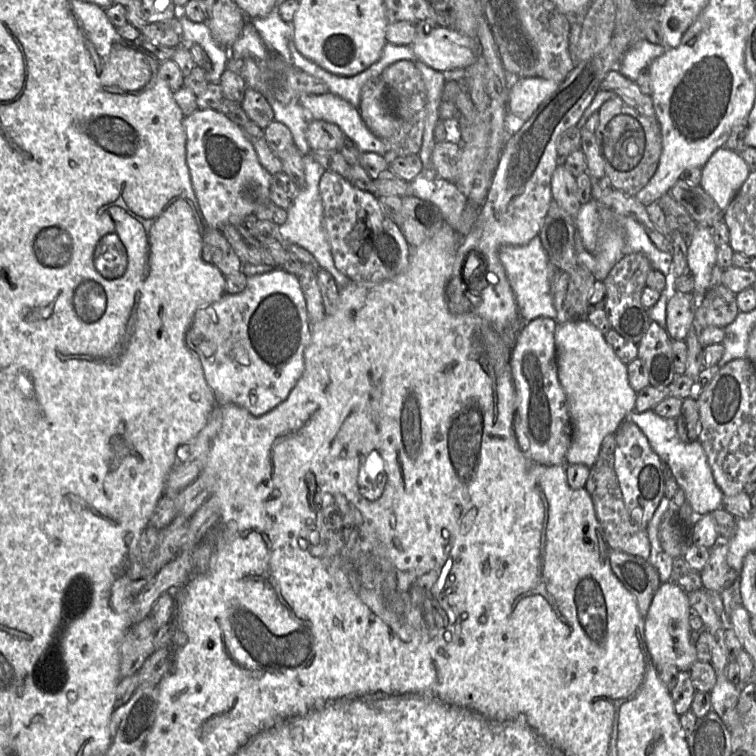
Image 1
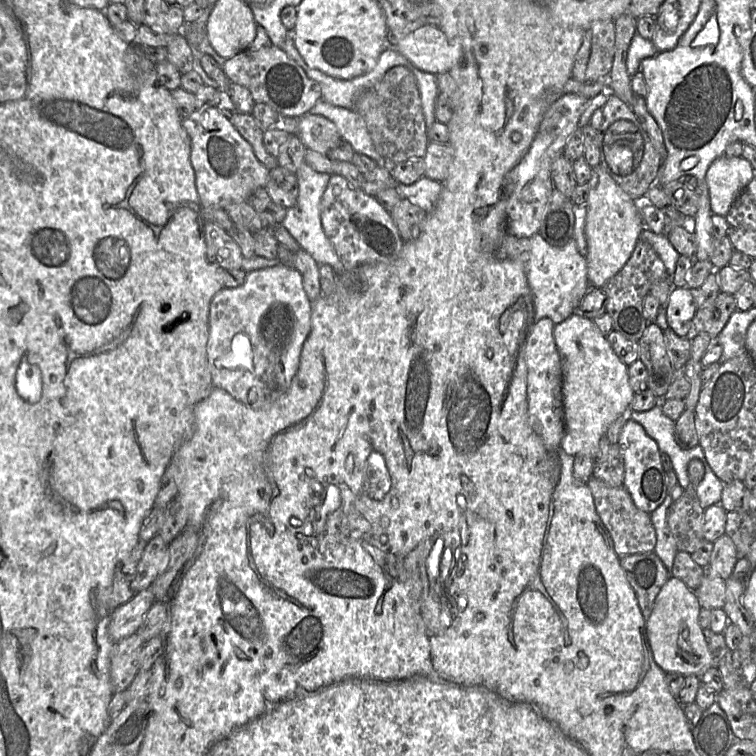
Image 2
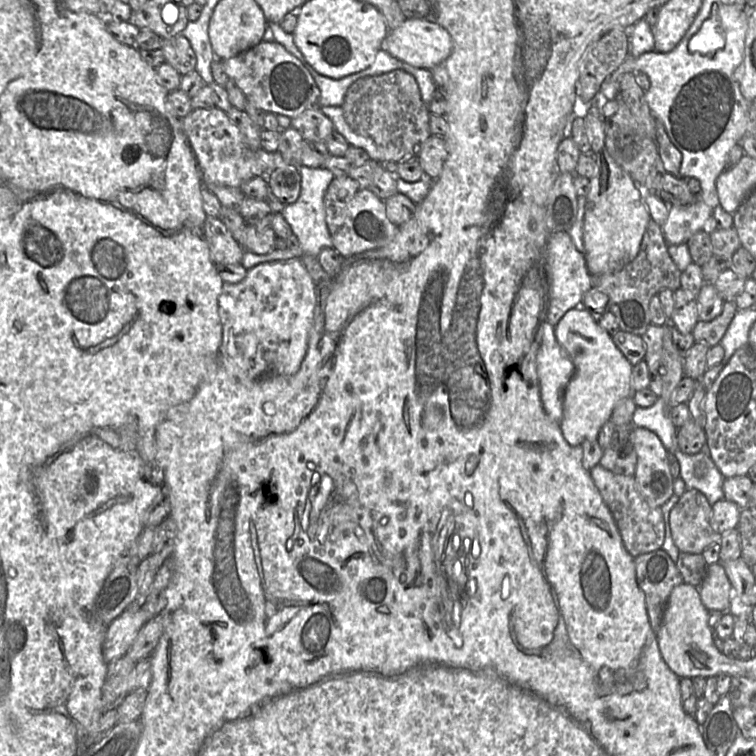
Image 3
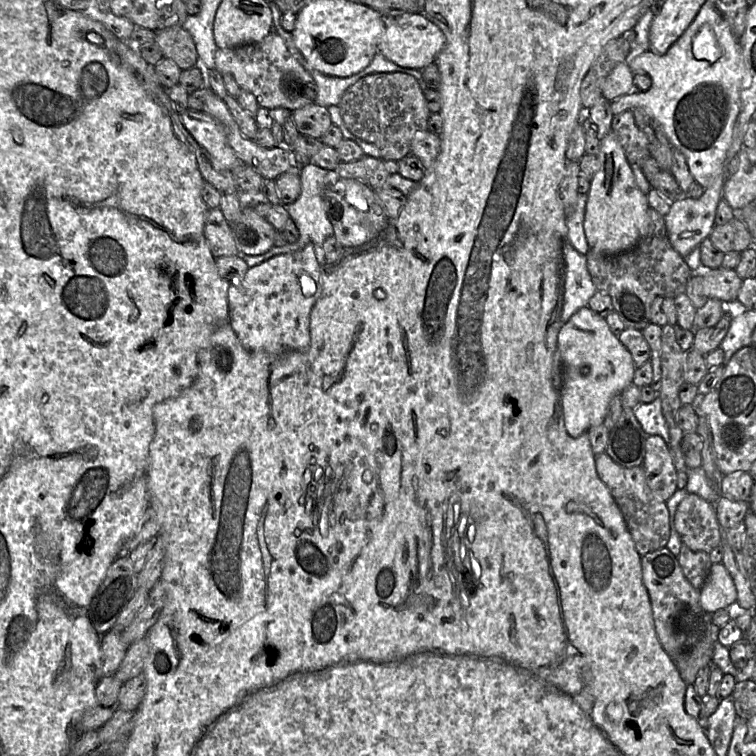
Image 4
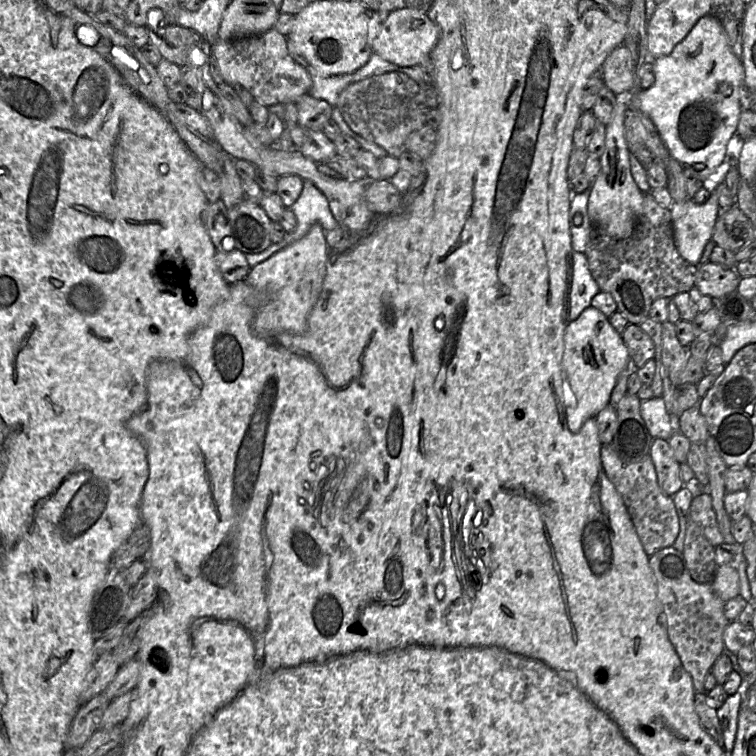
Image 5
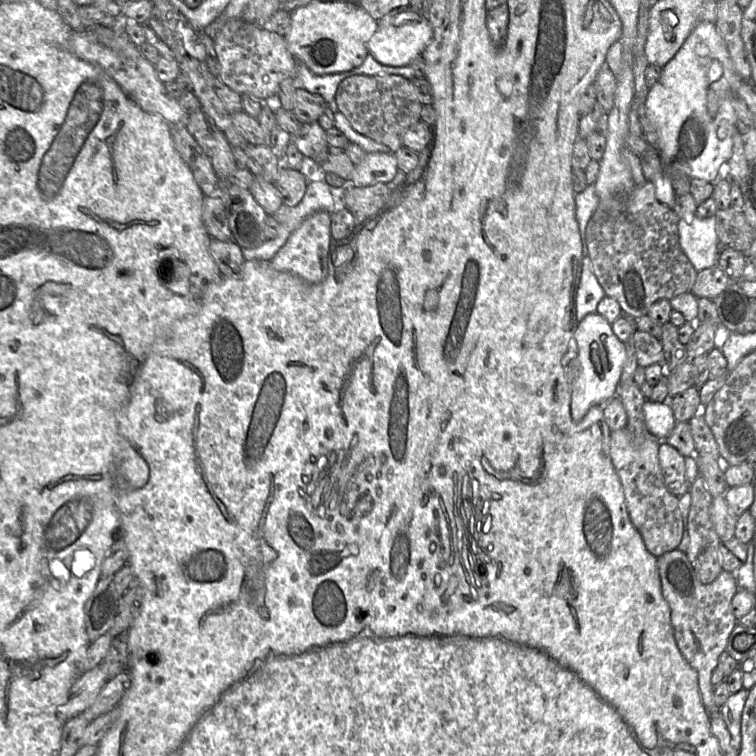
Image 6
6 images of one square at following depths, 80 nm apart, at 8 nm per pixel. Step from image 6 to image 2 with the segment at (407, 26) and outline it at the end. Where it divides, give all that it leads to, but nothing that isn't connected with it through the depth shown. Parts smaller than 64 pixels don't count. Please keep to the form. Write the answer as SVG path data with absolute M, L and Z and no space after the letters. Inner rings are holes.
M424 24L409 33L395 48L415 67L435 75L448 72L463 57L459 44L432 24Z

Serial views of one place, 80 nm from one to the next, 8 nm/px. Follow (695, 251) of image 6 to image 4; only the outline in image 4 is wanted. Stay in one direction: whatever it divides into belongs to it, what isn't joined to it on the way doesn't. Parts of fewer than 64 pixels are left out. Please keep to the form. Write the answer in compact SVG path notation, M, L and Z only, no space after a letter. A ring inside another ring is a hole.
M725 169L719 170L719 174L713 183L705 189L703 195L698 198L691 198L682 195L671 203L669 212L664 216L669 241L682 257L686 257L693 249L699 247L700 243L709 238L713 228L717 205L722 198L722 190L725 182Z

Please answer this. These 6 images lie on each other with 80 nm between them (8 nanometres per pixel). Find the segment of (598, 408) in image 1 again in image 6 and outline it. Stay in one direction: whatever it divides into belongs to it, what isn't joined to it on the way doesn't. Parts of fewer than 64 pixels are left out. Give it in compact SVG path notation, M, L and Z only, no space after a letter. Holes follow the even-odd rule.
M597 312L588 314L578 323L573 340L568 379L571 386L570 413L577 422L583 419L591 407L604 405L616 396L626 360L626 345L614 334L611 324Z

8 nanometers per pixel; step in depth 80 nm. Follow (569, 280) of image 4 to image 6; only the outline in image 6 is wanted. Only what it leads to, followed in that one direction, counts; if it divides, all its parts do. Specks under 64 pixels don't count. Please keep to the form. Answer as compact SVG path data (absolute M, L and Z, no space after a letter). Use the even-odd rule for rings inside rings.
M588 251L582 260L582 270L576 293L576 314L578 322L585 316L597 312L599 302L606 296L603 287L595 276Z

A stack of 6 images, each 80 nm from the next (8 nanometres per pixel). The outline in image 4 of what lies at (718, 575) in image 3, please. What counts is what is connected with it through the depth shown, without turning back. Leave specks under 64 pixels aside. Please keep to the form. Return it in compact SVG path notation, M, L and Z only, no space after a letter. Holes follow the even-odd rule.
M723 563L712 564L708 578L700 588L700 602L708 615L719 609L735 607L737 589Z

